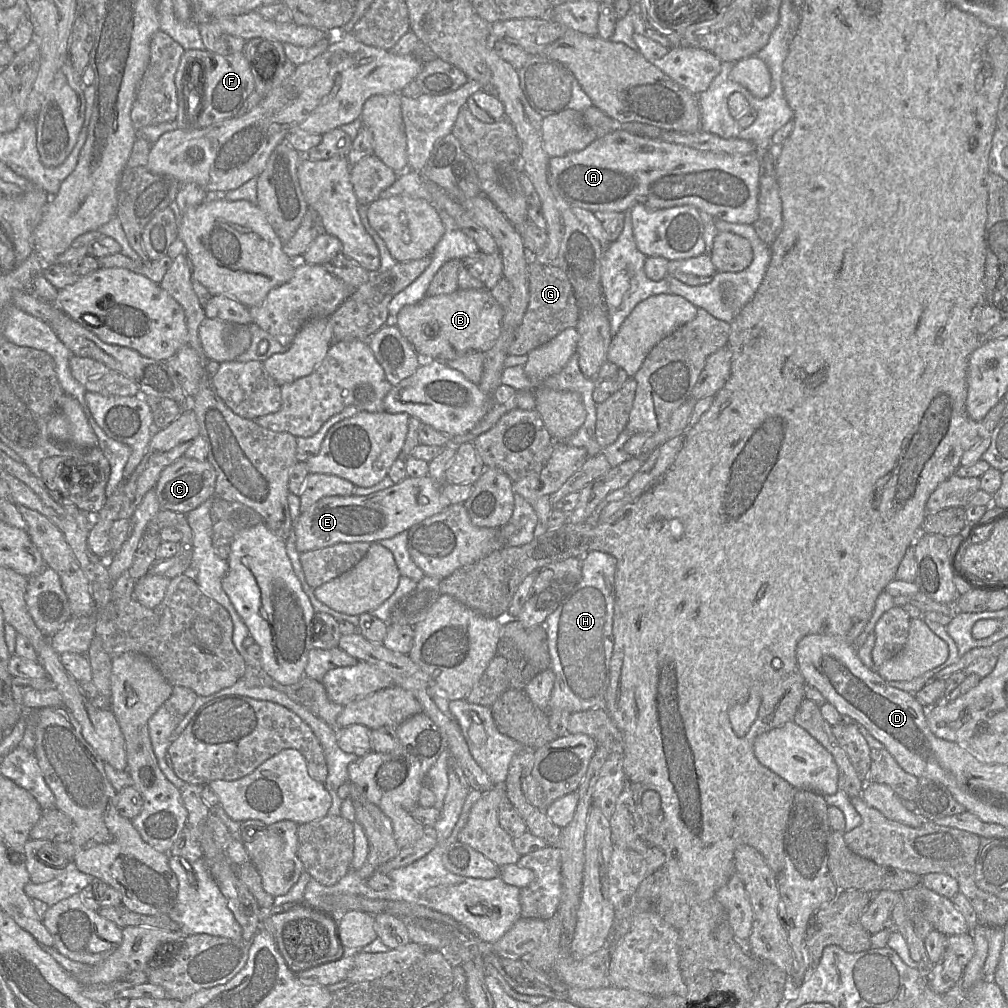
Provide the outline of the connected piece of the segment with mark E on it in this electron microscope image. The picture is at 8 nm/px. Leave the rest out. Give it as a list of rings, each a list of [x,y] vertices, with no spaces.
[[[427,475],[406,477],[393,486],[365,496],[323,497],[301,512],[294,521],[296,549],[303,553],[338,543],[374,543],[392,538],[441,512],[447,506],[441,496],[441,489],[442,486]]]

